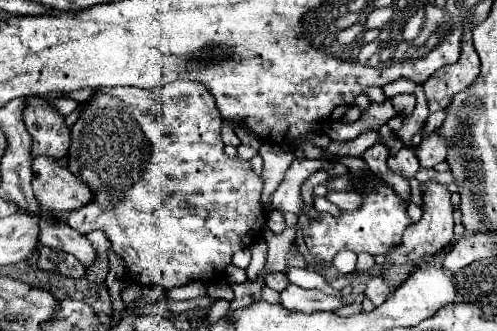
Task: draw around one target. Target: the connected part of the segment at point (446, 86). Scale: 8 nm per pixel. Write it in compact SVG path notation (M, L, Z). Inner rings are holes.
M464 24L460 60L456 64L444 66L442 70L434 72L432 78L424 82L424 94L428 98L430 112L444 110L454 98L454 94L466 90L478 78L480 58L476 54L476 48L472 46L472 28L474 26Z

